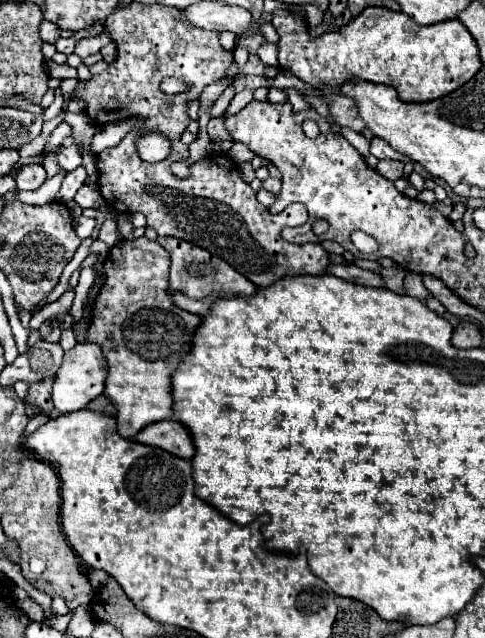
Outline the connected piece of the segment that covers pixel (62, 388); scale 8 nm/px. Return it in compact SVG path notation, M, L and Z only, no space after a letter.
M77 343L71 351L65 353L63 365L57 371L53 383L53 405L59 413L71 413L87 407L89 401L99 397L105 391L105 379L109 375L107 357L97 343Z

